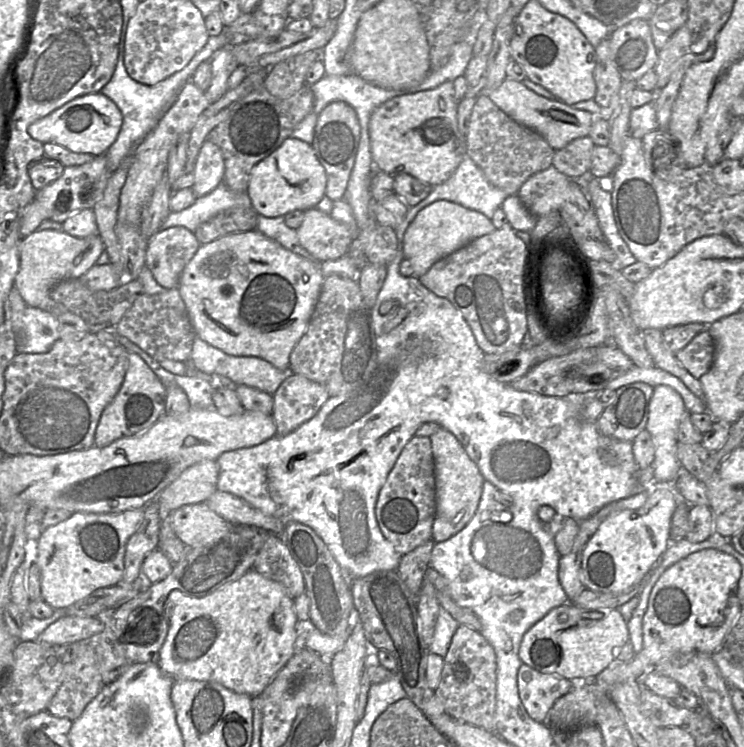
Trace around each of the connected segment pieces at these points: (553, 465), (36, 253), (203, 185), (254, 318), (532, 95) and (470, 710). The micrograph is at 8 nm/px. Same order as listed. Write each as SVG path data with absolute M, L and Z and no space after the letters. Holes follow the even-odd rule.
M465 156L460 162L454 173L445 182L432 186L429 195L415 206L410 206L404 220L394 230L398 239L397 253L393 261L388 265L387 276L384 284L379 291L376 302L371 309L372 329L375 335L377 348L376 367L370 378L356 389L341 395L329 397L322 405L318 413L300 425L297 429L283 437L274 436L258 445L242 447L220 454L217 458L219 474L217 479L217 490L228 492L247 501L253 507L263 513L279 518L282 521L296 521L311 527L324 541L331 554L339 564L346 580L352 584L357 578L367 576L378 571L397 570L401 554L399 554L393 545L384 537L375 516L375 506L379 491L386 482L387 476L392 470L399 454L408 441L415 436L416 430L425 422L436 422L442 428L449 430L462 444L468 456L478 466L485 480L490 481L501 492L512 497L512 503L508 508L519 506L519 511L525 521L531 519L540 519L538 509L547 505L552 507L556 514L563 517L572 517L577 521L583 521L597 512L606 505L626 499L636 493L648 488L638 488L635 473L638 471L638 465L634 459L632 451L632 442L620 441L615 438L605 436L600 433L596 422L586 422L582 419L581 413L586 402L592 398L599 397L599 391L589 391L584 393L571 393L564 397L545 396L537 393L516 390L509 383L500 382L492 378L484 370L485 353L479 347L473 331L464 318L463 314L446 298L440 297L426 288L418 277L405 277L400 274L399 268L401 262L405 259L403 250L403 240L406 229L414 220L419 211L431 203L438 200L449 200L458 203L466 208L479 211L492 218L495 210L501 207L502 202L507 194L501 189L493 186L485 177L483 171L473 161L470 156ZM400 309L406 309L406 315L409 316L396 328L389 333L384 332L384 326L387 322L393 320Z
M36 230L24 237L20 245L19 270L14 279L27 306L45 304L52 288L62 280L80 278L93 265L104 250L99 235L85 238L74 237L64 230Z
M206 139L194 162L194 183L192 190L196 197L211 192L222 181L224 161L221 149Z
M255 229L200 244L183 269L177 288L198 338L228 355L258 357L279 370L289 370L290 354L308 327L323 281L320 262L289 251Z
M507 77L498 88L491 91L489 97L513 120L538 132L554 150L560 150L566 147L574 139L589 136L591 125L596 117L588 111L578 110L573 106L539 95L527 88L522 82L509 77Z
M459 624L443 657L441 678L435 693L452 717L493 731L496 704L496 654L480 631Z

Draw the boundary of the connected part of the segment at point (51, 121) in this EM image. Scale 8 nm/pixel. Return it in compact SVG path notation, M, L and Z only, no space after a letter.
M94 92L79 96L36 120L28 127L28 133L43 144L56 143L72 152L99 156L105 154L115 141L122 122L123 116L117 105L101 92Z

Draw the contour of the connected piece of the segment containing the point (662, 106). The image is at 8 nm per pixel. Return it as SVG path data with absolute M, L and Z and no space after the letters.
M715 44L709 46L709 48L702 54L690 54L682 59L680 66L672 73L668 83L657 94L655 99L655 109L658 121L658 128L667 131L667 126L670 120L672 106L677 98L680 90L680 86L685 77L688 68L698 62L705 62L712 59L716 50Z

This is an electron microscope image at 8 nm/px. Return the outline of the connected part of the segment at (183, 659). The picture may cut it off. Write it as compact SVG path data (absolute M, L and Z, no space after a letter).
M254 569L205 596L189 596L173 590L166 598L164 610L168 631L156 662L174 679L215 682L236 693L257 697L301 645L302 627L294 609L294 598L282 584Z

